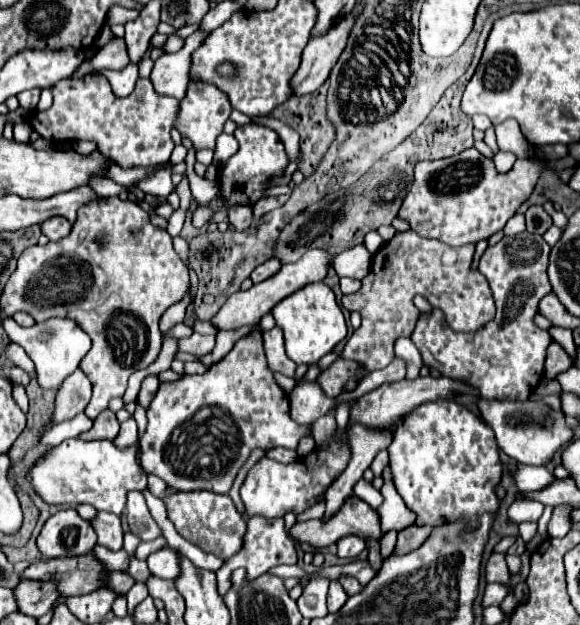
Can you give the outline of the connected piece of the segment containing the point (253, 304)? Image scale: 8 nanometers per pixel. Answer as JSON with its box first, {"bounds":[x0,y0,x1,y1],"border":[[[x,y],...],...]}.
{"bounds":[211,248,335,330],"border":[[[319,248],[305,252],[297,262],[281,266],[281,270],[279,270],[275,276],[263,280],[261,284],[251,286],[251,288],[245,290],[245,292],[243,292],[243,290],[241,290],[241,292],[235,292],[235,294],[231,296],[231,300],[225,302],[225,308],[221,308],[221,312],[219,312],[211,322],[213,322],[219,330],[225,330],[225,328],[241,328],[241,326],[245,326],[245,324],[249,324],[249,326],[259,324],[259,320],[261,320],[265,314],[269,314],[269,312],[273,310],[273,306],[277,306],[283,298],[291,296],[293,292],[301,290],[301,288],[307,286],[307,284],[323,282],[325,276],[327,276],[327,272],[329,272],[329,268],[331,268],[331,264],[333,264],[333,258],[335,258],[335,254],[331,254],[331,252],[327,252],[327,250],[319,250]]]}

